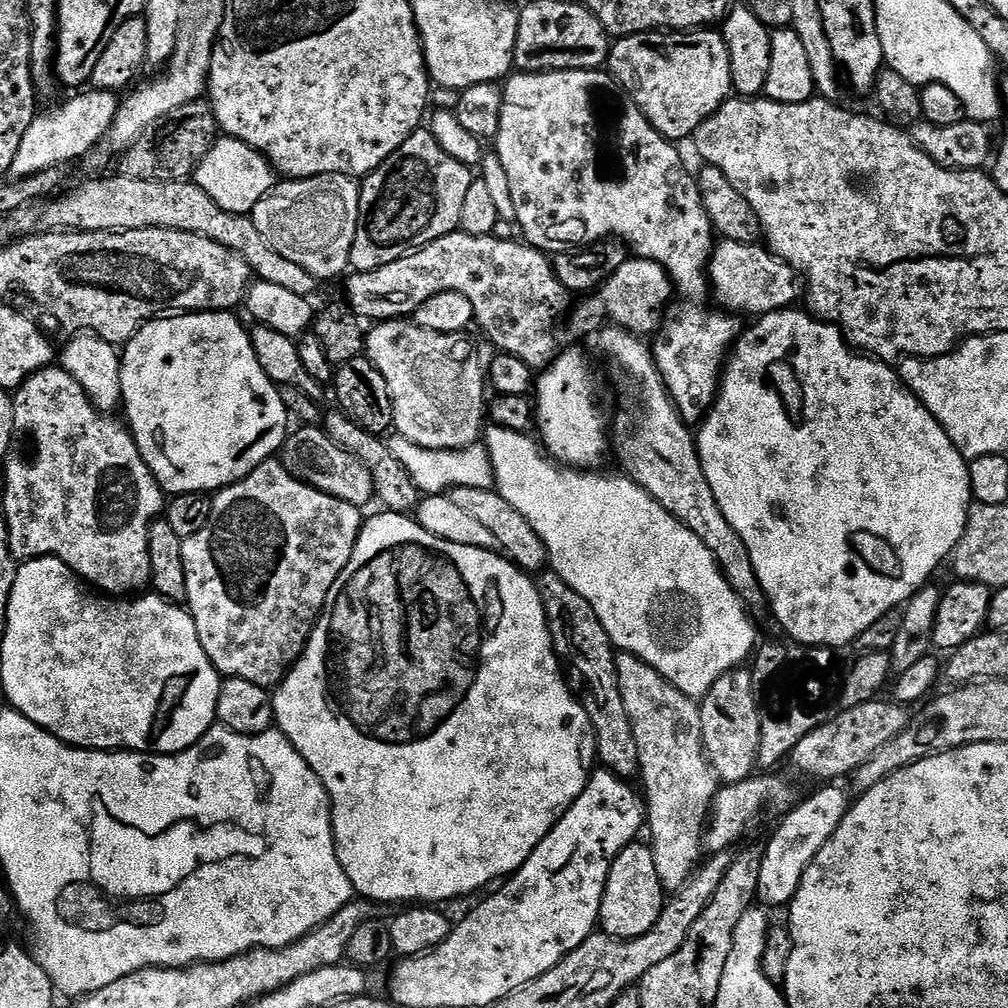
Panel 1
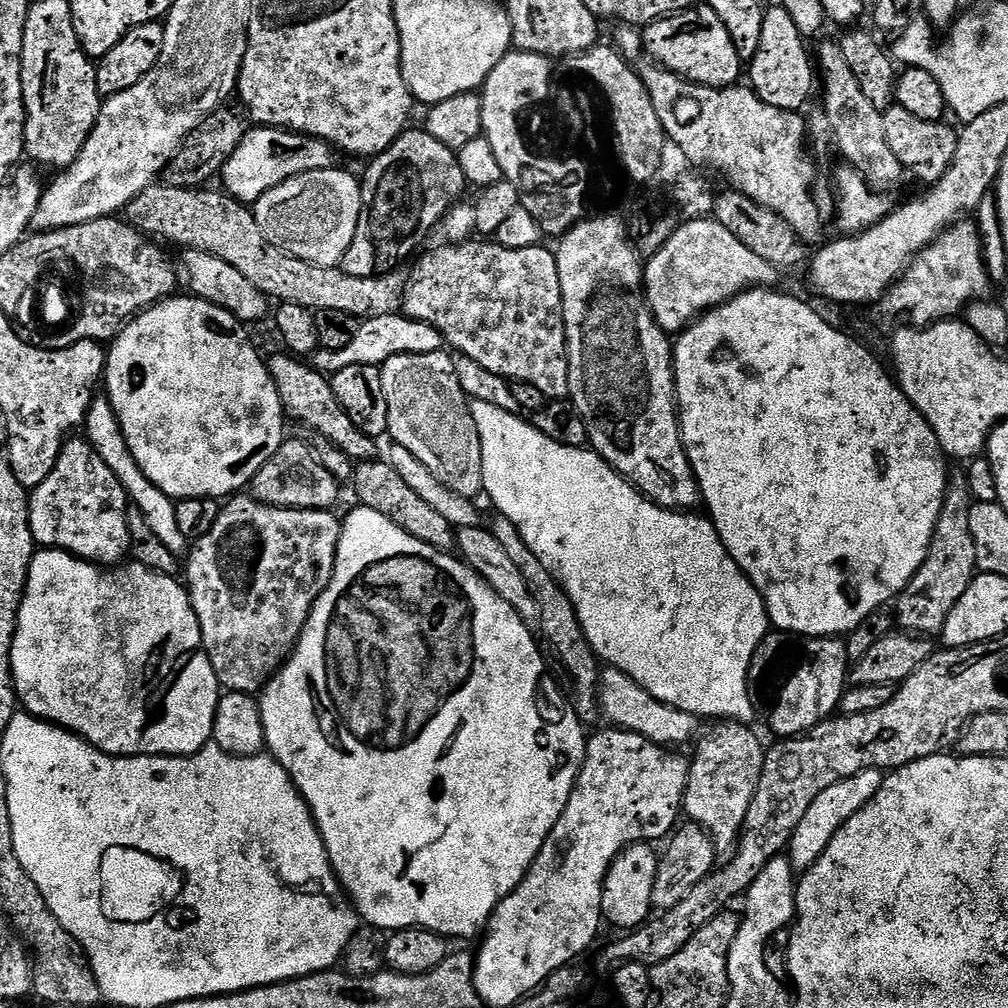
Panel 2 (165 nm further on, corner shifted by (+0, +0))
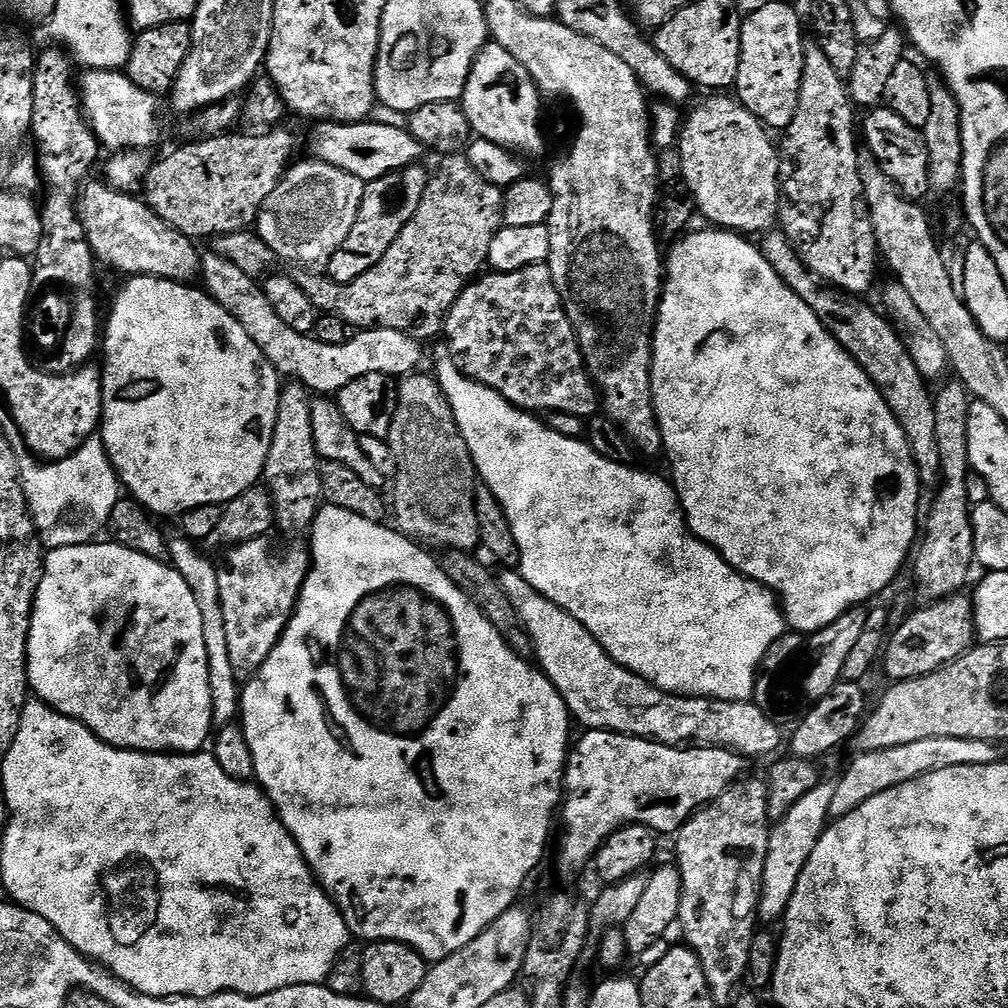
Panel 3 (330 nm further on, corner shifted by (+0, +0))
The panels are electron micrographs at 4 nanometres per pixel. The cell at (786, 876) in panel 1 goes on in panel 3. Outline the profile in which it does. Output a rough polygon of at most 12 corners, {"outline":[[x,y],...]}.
{"outline":[[922,738],[859,753],[835,785],[830,816],[950,766],[997,763],[997,745]]}

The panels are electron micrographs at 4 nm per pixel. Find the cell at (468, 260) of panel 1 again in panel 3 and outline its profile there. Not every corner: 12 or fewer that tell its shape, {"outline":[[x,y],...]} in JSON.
{"outline":[[547,263],[464,287],[442,336],[523,412],[597,415]]}

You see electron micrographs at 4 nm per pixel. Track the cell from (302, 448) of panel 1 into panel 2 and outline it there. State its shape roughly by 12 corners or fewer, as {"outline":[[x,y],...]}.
{"outline":[[299,438],[285,439],[250,492],[279,508],[332,510],[336,480]]}

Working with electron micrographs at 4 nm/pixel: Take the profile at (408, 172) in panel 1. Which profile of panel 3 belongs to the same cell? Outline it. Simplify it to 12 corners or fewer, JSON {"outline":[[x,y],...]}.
{"outline":[[413,166],[367,181],[358,218],[328,260],[354,282],[414,218],[430,179]]}

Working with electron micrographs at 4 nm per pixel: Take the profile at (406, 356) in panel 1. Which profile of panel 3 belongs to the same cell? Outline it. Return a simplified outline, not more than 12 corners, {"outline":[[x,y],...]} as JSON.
{"outline":[[431,375],[403,377],[387,439],[395,527],[481,547],[470,450]]}

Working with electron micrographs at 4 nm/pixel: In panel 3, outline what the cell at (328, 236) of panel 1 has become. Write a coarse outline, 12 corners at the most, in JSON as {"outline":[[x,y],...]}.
{"outline":[[304,158],[260,208],[281,261],[323,269],[346,242],[365,187]]}

